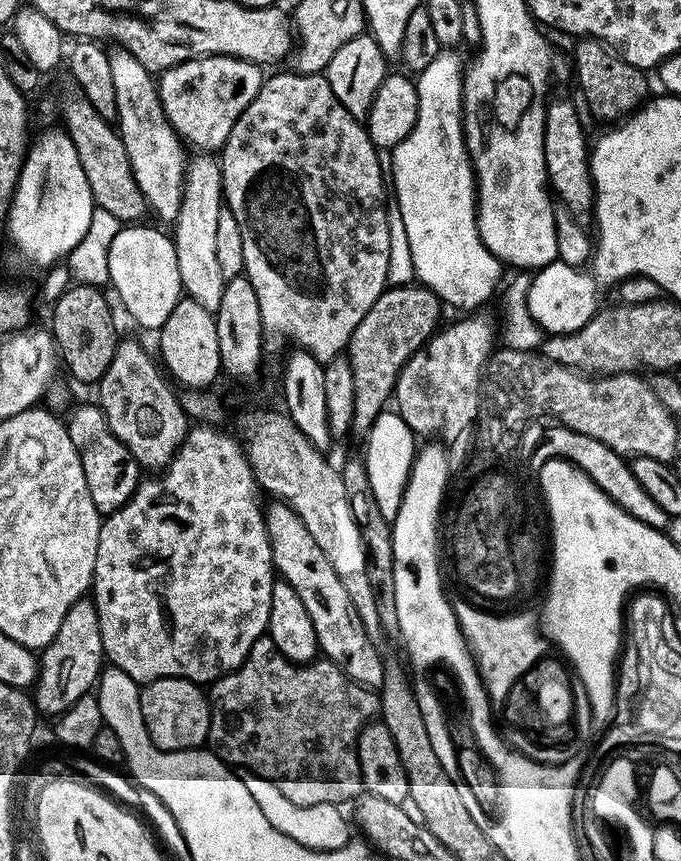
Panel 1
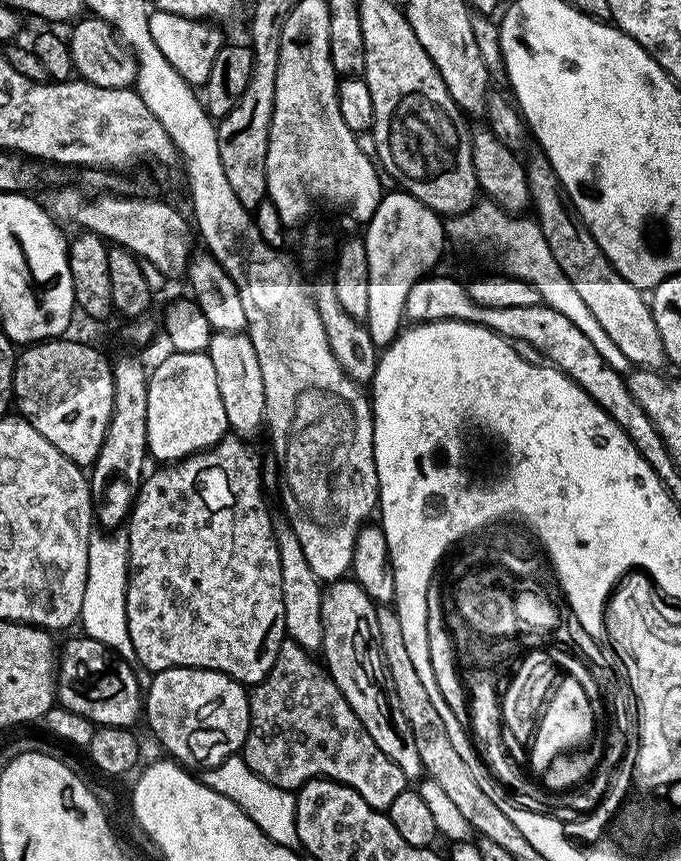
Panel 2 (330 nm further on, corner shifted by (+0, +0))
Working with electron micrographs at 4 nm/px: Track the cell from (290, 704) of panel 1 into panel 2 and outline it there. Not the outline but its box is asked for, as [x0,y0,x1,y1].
[242,638,406,810]

